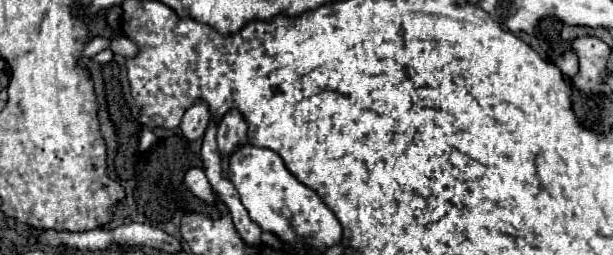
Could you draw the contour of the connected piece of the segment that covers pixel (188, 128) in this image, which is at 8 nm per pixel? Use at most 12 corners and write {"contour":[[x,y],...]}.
{"contour":[[206,103],[184,113],[180,129],[188,141],[202,139],[210,113]]}

